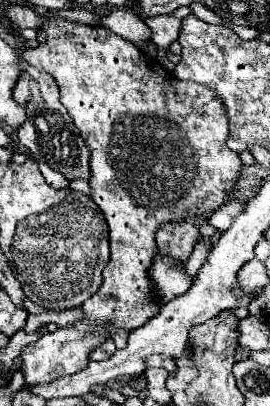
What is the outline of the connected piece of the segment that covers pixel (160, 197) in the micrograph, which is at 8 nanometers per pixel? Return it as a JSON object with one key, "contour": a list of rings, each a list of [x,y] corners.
{"contour":[[[46,20],[42,22],[40,30],[38,30],[38,42],[40,46],[36,50],[26,50],[26,60],[36,66],[36,68],[42,68],[46,72],[50,72],[60,88],[60,102],[66,106],[66,110],[70,112],[72,120],[74,120],[74,126],[80,130],[86,146],[90,148],[90,190],[92,190],[92,200],[100,206],[102,214],[106,216],[106,222],[108,222],[108,228],[110,228],[110,262],[106,264],[104,268],[104,280],[102,280],[102,286],[98,288],[96,294],[92,294],[84,304],[82,304],[82,312],[86,314],[86,322],[80,322],[80,324],[72,324],[72,326],[64,326],[64,328],[58,328],[56,332],[48,334],[48,336],[42,336],[36,344],[30,344],[28,348],[24,348],[24,352],[20,352],[20,360],[22,360],[22,374],[24,374],[24,380],[28,386],[36,386],[36,384],[48,384],[52,380],[58,380],[62,376],[68,376],[68,374],[74,374],[78,370],[82,370],[86,364],[88,364],[88,354],[98,346],[102,344],[106,338],[108,338],[108,332],[102,330],[102,324],[110,324],[110,326],[116,326],[116,328],[124,328],[124,330],[134,330],[138,326],[142,326],[146,320],[150,320],[152,316],[156,316],[160,312],[158,308],[158,302],[154,300],[154,294],[152,294],[152,284],[150,284],[150,278],[148,278],[148,268],[150,268],[150,262],[152,258],[156,256],[156,228],[162,224],[162,222],[178,222],[178,220],[184,220],[184,218],[190,218],[190,216],[202,216],[204,220],[208,220],[208,216],[218,208],[222,206],[224,202],[224,196],[228,190],[232,190],[234,182],[238,180],[238,172],[240,172],[240,158],[236,152],[228,150],[226,146],[226,138],[228,138],[228,116],[226,116],[226,110],[220,102],[220,98],[196,84],[196,82],[184,82],[184,80],[176,80],[168,70],[164,70],[156,60],[152,62],[140,48],[136,48],[132,42],[128,40],[122,40],[120,36],[116,36],[114,32],[102,28],[102,26],[82,26],[82,24],[74,24],[74,22],[68,22],[68,20]]]}

